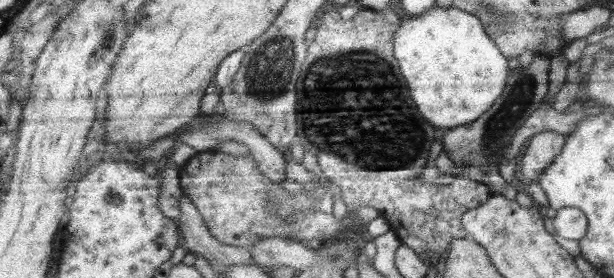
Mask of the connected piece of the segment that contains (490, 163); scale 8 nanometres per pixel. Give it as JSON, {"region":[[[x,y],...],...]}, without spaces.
{"region":[[[544,53],[535,54],[532,63],[526,68],[518,67],[510,71],[500,97],[496,99],[492,109],[488,109],[476,121],[450,129],[442,137],[442,147],[453,161],[463,161],[478,169],[499,169],[505,149],[511,144],[512,138],[519,127],[524,125],[526,118],[538,109],[548,93],[548,74],[550,59]]]}

